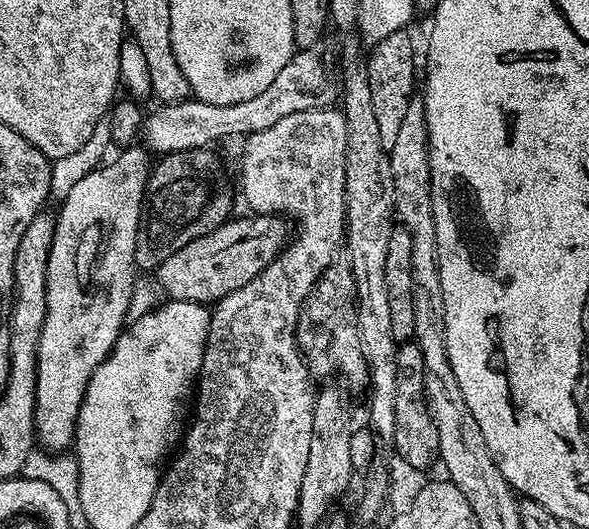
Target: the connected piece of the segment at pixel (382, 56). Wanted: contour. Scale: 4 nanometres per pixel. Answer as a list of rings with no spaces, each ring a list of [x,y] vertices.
[[[407,29],[398,32],[390,32],[382,41],[375,43],[371,47],[372,55],[368,54],[366,61],[368,64],[368,83],[370,84],[370,97],[374,100],[374,116],[378,119],[378,133],[382,135],[382,148],[392,150],[394,140],[398,137],[402,125],[402,119],[406,113],[406,104],[414,96],[415,88],[418,86],[418,74],[416,78],[416,50],[412,47],[412,38],[408,35]]]

